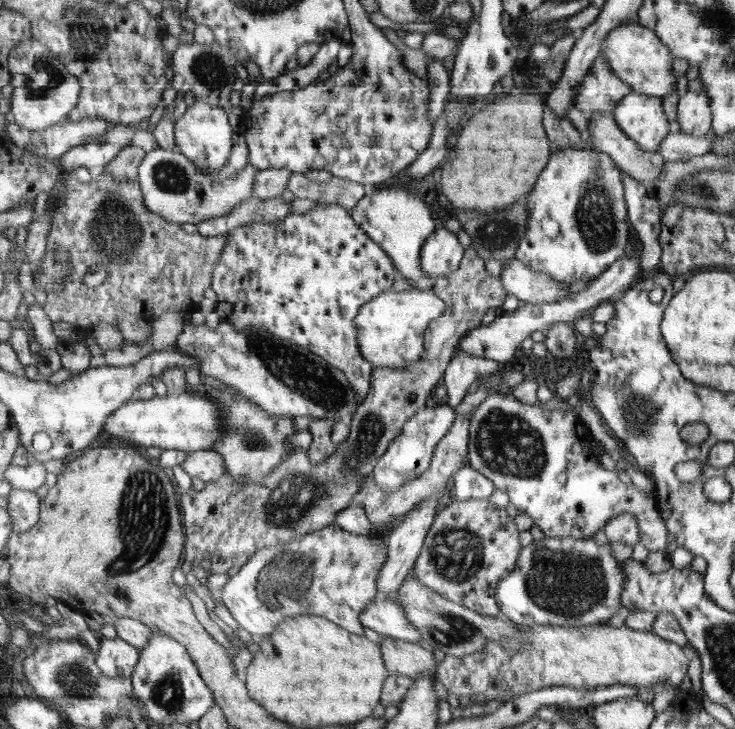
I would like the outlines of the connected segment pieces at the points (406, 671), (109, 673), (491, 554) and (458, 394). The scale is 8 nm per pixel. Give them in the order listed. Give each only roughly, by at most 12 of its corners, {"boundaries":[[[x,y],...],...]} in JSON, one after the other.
{"boundaries":[[[384,638],[391,675],[416,679],[437,669],[435,652],[419,642]],[[101,638],[97,667],[110,680],[132,679],[141,650]],[[451,498],[413,574],[485,616],[522,548],[515,518]],[[457,351],[445,372],[453,409],[479,380],[501,371],[493,359]]]}

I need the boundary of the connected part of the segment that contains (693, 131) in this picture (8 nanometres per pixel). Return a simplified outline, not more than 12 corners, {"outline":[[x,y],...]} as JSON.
{"outline":[[707,92],[680,97],[680,132],[705,136],[713,129]]}

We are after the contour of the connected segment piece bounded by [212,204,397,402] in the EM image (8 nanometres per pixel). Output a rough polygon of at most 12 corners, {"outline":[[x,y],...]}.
{"outline":[[343,206],[226,234],[214,308],[337,365],[396,266]]}

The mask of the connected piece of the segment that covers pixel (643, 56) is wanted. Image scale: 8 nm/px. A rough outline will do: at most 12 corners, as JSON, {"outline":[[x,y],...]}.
{"outline":[[623,22],[603,42],[633,93],[677,91],[673,52],[657,32]]}

